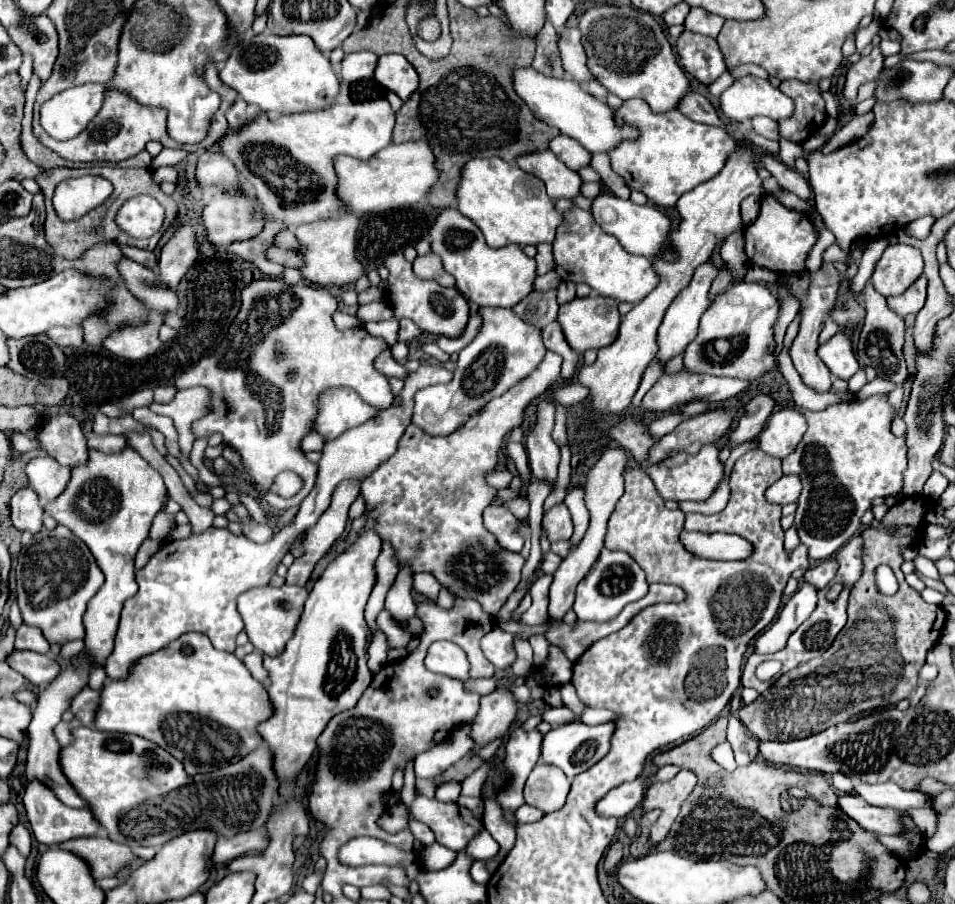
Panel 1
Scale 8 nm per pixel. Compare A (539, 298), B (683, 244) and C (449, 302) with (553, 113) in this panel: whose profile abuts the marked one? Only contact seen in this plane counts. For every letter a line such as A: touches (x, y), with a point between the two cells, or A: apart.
A: apart
B: apart
C: apart

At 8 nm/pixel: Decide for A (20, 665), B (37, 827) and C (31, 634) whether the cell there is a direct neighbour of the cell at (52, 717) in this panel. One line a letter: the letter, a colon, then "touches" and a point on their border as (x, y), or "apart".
A: touches (51, 681)
B: touches (55, 795)
C: apart

